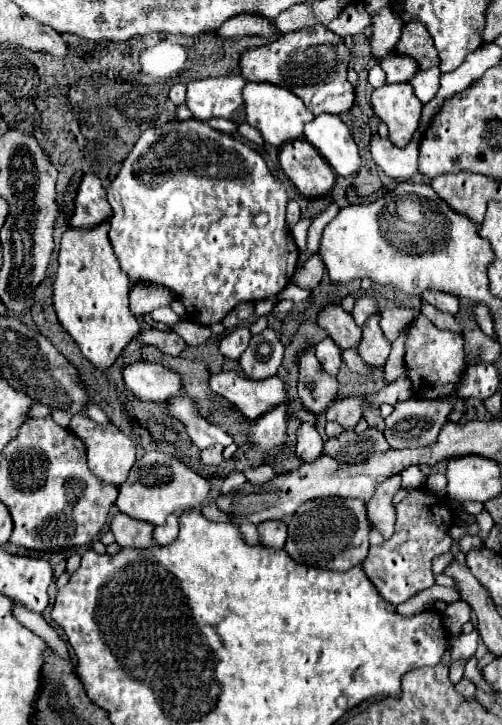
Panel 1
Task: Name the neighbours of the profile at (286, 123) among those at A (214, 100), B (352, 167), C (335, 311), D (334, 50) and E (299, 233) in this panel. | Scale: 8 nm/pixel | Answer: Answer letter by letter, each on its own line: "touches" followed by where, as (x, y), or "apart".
A: touches (242, 94)
B: touches (304, 126)
C: apart
D: touches (287, 90)
E: apart

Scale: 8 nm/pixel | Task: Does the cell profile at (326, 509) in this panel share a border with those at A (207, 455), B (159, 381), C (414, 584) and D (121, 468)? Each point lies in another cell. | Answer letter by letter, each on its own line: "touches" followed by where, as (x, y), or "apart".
A: apart
B: apart
C: touches (368, 546)
D: apart

